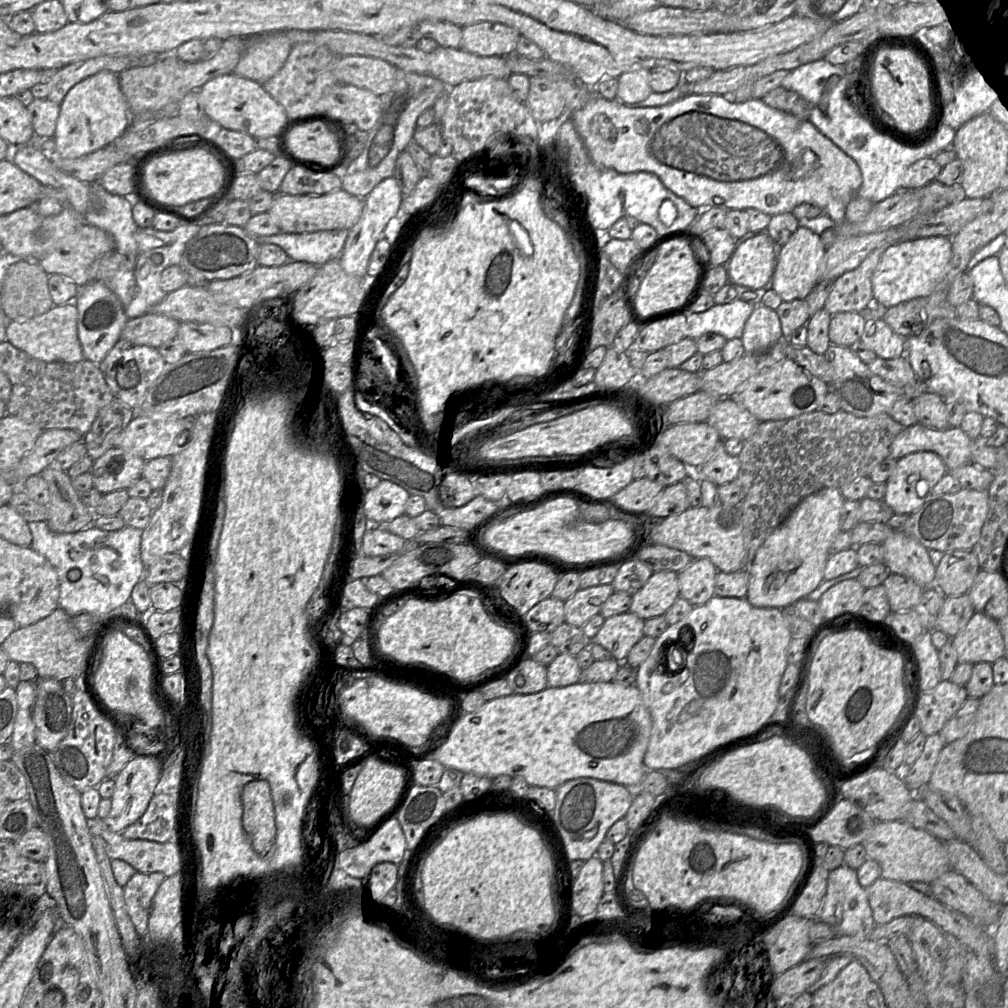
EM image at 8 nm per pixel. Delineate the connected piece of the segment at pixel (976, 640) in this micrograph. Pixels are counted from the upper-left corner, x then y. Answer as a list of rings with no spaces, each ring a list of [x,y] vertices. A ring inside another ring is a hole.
[[[975,613],[966,627],[951,639],[958,663],[993,664],[1005,656],[1005,644],[998,621]]]

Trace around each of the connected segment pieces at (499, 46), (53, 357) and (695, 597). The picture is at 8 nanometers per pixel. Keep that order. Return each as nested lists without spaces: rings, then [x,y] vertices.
[[[478,22],[462,27],[461,49],[481,56],[507,56],[515,52],[519,37],[509,25]]]
[[[74,302],[54,305],[46,313],[25,321],[9,321],[7,340],[29,356],[45,362],[78,363],[84,360],[77,329],[78,310]]]
[[[707,558],[694,559],[691,564],[678,572],[680,597],[694,606],[707,603],[716,596],[717,567]]]

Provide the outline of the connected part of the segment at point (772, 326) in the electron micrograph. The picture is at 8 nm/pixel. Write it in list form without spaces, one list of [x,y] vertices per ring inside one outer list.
[[[762,304],[756,306],[747,319],[741,340],[746,353],[768,351],[783,339],[777,312]]]

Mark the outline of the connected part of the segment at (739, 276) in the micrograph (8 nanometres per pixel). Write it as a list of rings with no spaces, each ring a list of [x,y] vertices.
[[[749,231],[737,239],[728,262],[728,282],[751,288],[763,288],[772,280],[776,265],[774,241],[767,232]]]

